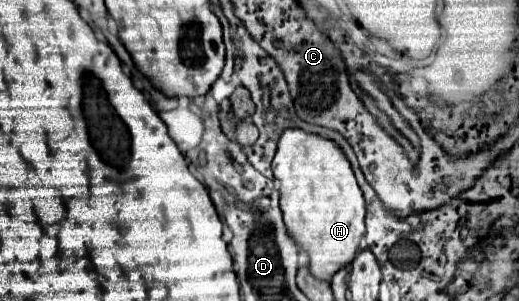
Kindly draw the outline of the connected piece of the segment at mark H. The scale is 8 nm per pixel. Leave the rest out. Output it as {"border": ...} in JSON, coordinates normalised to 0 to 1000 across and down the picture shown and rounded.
{"border":[[[566,419],[551,425],[536,465],[524,571],[539,598],[539,691],[555,771],[593,837],[597,904],[636,930],[647,897],[682,864],[701,777],[705,678],[667,512],[644,465]]]}

